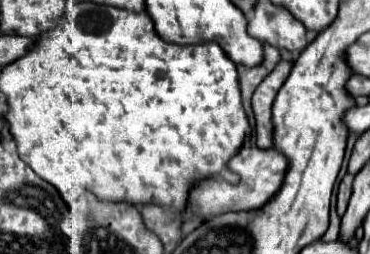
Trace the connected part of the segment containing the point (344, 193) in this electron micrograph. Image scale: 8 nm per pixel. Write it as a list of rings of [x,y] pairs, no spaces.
[[[347,173],[343,177],[343,181],[339,183],[339,193],[337,193],[337,213],[343,215],[345,209],[347,209],[347,203],[349,203],[349,197],[351,197],[351,185],[353,185],[353,175]]]

